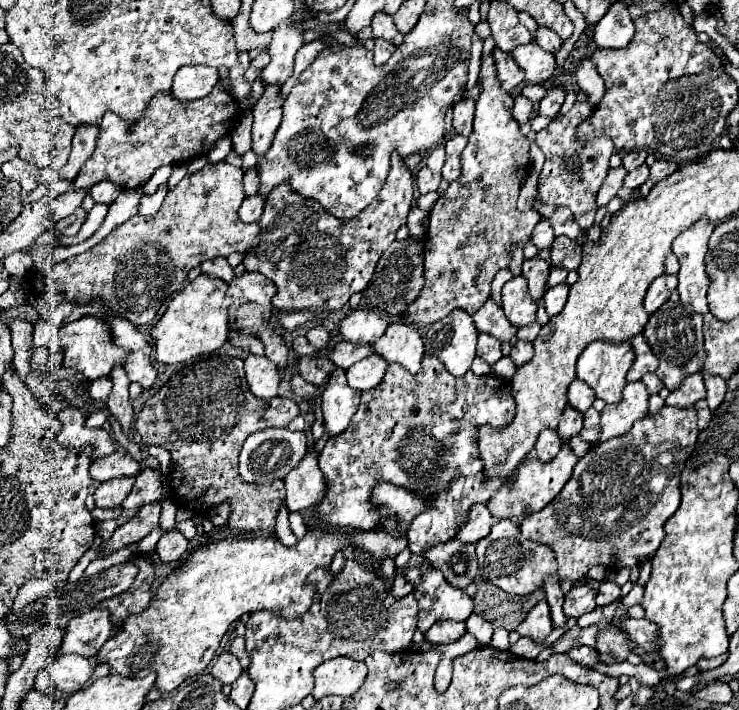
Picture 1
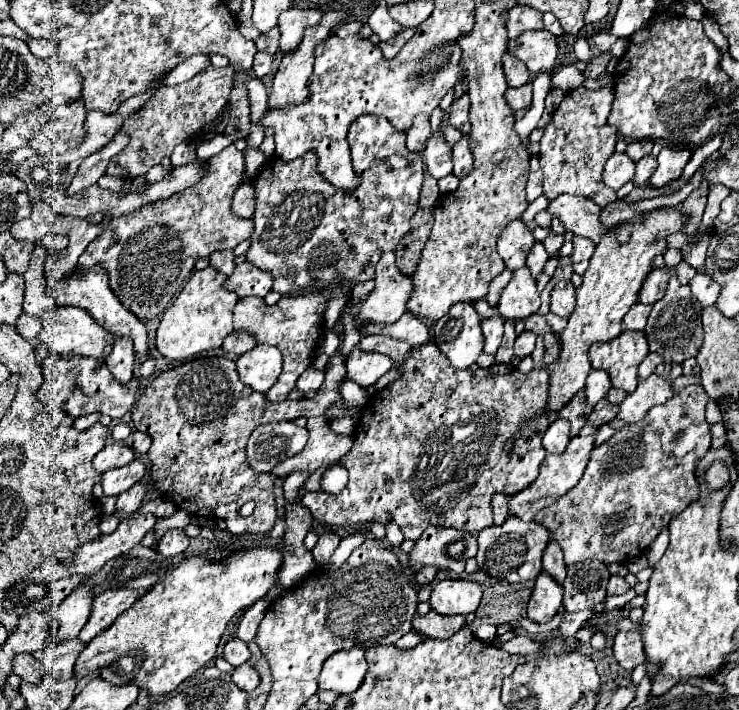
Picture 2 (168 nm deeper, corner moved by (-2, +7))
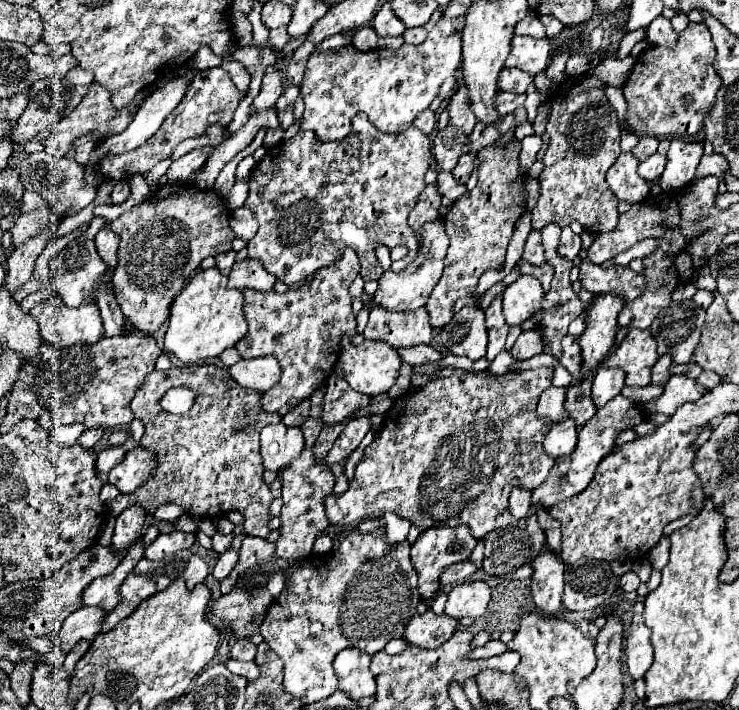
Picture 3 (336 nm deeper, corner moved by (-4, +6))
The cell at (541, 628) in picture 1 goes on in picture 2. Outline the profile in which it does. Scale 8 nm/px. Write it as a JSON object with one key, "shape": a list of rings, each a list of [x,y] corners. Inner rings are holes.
{"shape":[[[544,572],[536,578],[532,598],[528,602],[528,618],[536,624],[548,624],[562,606],[562,588]]]}

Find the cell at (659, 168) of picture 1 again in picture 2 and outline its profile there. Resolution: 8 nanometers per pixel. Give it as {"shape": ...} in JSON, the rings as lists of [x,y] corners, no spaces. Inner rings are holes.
{"shape":[[[662,148],[660,154],[658,154],[658,168],[656,168],[656,172],[650,176],[650,186],[662,188],[662,186],[668,184],[670,180],[680,178],[680,176],[682,176],[682,168],[686,166],[688,160],[690,160],[688,150]]]}

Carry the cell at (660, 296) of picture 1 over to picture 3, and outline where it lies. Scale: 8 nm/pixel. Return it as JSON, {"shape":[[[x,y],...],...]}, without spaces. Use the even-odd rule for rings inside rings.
{"shape":[[[584,259],[580,265],[580,281],[582,287],[592,293],[612,293],[626,301],[636,299],[640,289],[644,289],[644,277],[634,273],[630,267],[612,265],[604,269],[588,259]]]}

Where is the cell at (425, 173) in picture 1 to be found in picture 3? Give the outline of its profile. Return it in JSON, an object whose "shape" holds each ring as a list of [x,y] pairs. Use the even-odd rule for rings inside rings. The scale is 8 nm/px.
{"shape":[[[448,125],[446,129],[436,131],[432,153],[444,171],[452,171],[456,167],[460,155],[470,151],[468,143],[470,143],[468,135],[462,129]]]}

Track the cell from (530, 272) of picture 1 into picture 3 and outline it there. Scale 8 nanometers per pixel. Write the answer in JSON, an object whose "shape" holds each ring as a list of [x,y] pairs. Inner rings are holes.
{"shape":[[[532,231],[532,233],[530,233],[530,237],[528,237],[528,241],[526,241],[526,249],[524,249],[522,259],[528,261],[528,263],[532,263],[532,265],[544,265],[544,263],[546,263],[540,231]]]}

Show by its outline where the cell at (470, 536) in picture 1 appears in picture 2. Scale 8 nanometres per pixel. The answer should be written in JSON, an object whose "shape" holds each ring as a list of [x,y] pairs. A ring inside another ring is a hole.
{"shape":[[[496,494],[492,498],[492,514],[494,514],[494,524],[496,526],[502,524],[506,520],[506,516],[510,514],[508,508],[506,508],[506,504],[508,504],[508,496],[504,496],[504,494]]]}

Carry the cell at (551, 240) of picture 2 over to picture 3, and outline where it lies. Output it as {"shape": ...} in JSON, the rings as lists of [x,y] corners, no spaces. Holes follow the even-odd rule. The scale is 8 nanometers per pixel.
{"shape":[[[570,227],[562,229],[562,237],[560,237],[560,245],[558,245],[558,253],[560,257],[566,259],[574,259],[582,249],[582,239],[580,235],[576,235]]]}

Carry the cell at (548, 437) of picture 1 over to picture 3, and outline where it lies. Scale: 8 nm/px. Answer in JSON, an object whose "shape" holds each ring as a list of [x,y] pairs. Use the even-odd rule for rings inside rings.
{"shape":[[[572,419],[554,425],[544,439],[544,451],[554,459],[562,455],[570,455],[574,447],[576,447],[576,423]]]}

